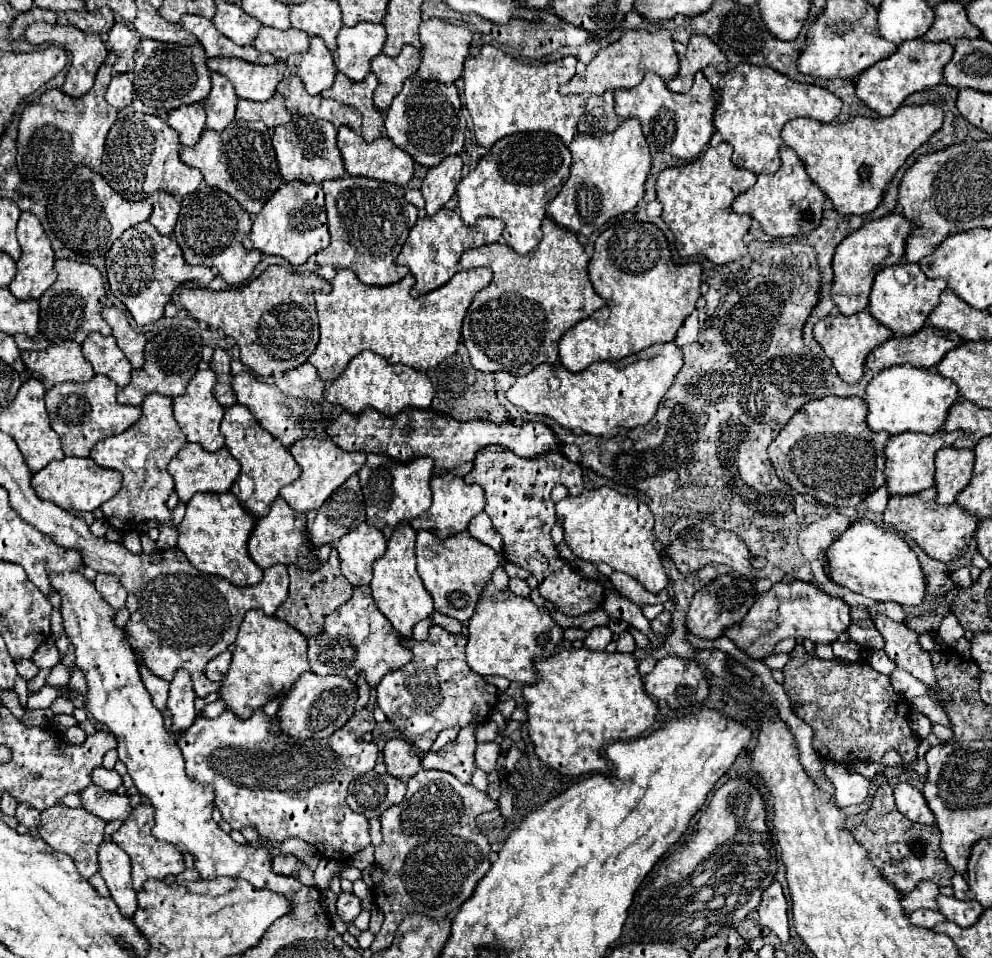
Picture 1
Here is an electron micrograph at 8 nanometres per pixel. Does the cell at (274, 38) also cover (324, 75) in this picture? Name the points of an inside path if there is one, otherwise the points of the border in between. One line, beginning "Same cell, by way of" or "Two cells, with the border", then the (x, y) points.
Two cells, with the border (285, 60), (288, 60), (288, 57), (290, 55), (305, 53), (309, 49), (311, 38)

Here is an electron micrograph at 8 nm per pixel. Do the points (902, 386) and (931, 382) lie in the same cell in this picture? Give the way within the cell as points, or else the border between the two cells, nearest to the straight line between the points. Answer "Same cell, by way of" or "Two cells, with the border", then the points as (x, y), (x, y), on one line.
Same cell, by way of (935, 385)

